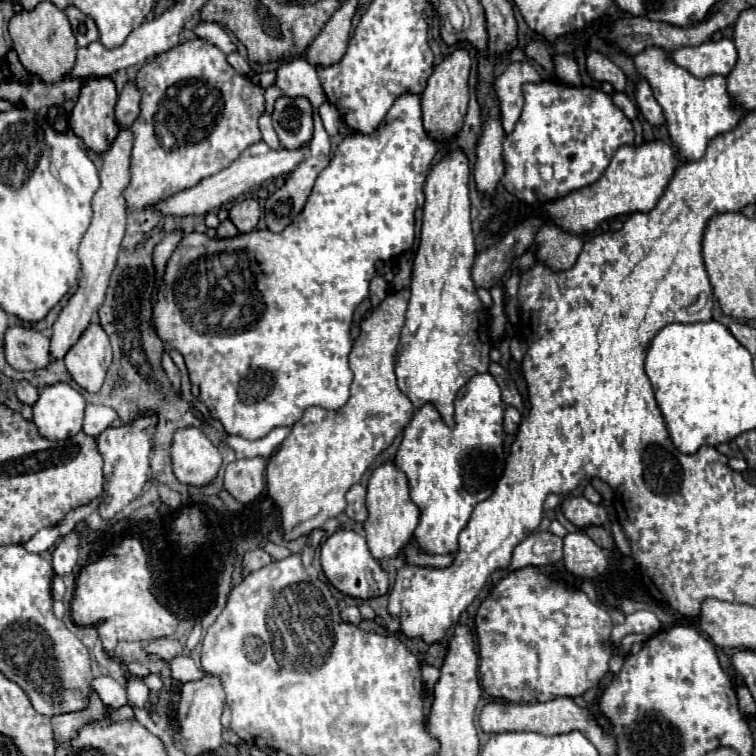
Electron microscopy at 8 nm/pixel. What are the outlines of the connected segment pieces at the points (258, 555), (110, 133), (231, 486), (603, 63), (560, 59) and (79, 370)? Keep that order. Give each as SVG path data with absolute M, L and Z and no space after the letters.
M249 550L249 552L245 554L245 558L243 558L243 572L249 574L249 572L253 572L253 570L263 568L263 566L269 564L269 562L271 562L271 556L269 556L267 552L263 552L263 550Z
M103 76L103 78L89 78L81 82L81 90L79 90L79 100L71 112L71 130L81 136L81 140L87 144L87 148L91 148L93 152L105 152L109 148L109 144L115 140L115 136L119 134L119 126L115 122L115 102L117 102L117 90L111 78Z
M239 458L225 468L225 490L239 502L255 502L265 488L265 458Z
M591 52L587 56L587 70L589 70L589 74L595 80L599 80L599 82L611 82L617 92L625 90L625 84L627 84L625 72L619 66L615 66L609 58L605 58L603 54Z
M554 55L555 74L557 78L569 85L578 86L579 68L576 61L565 55Z
M91 322L63 358L73 380L87 392L99 392L111 364L111 344L99 322Z

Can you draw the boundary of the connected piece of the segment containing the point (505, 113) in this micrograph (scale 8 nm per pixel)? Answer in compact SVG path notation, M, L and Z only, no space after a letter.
M513 62L505 68L505 72L495 80L495 94L499 102L499 120L505 134L513 132L515 122L521 116L523 98L521 86L525 82L539 82L541 76L529 62Z

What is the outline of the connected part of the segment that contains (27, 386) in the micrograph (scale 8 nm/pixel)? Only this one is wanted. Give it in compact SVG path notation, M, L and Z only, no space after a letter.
M19 380L17 382L17 398L23 404L33 406L37 402L37 396L39 396L39 392L37 392L37 388L31 382L27 382L27 380Z

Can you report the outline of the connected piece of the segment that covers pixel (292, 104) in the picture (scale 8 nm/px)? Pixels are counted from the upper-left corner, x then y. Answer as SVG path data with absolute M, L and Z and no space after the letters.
M279 96L271 116L283 148L293 150L309 144L313 136L313 106L307 98Z

